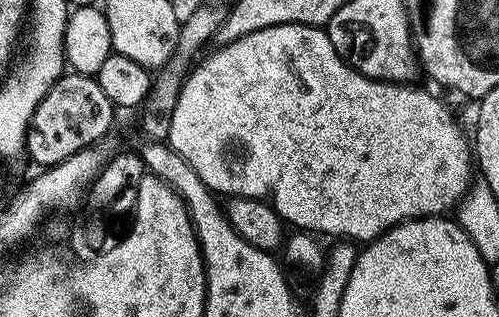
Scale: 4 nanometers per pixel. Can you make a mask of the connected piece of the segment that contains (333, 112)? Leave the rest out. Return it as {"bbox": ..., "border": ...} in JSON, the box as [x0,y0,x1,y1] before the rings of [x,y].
{"bbox":[166,23,473,241],"border":[[[290,23],[289,25],[277,25],[276,27],[266,27],[257,33],[249,33],[245,37],[241,37],[232,43],[222,44],[199,68],[196,66],[194,70],[188,74],[187,78],[183,81],[183,87],[179,90],[177,103],[171,111],[171,124],[169,125],[169,133],[166,137],[166,142],[177,153],[181,153],[181,157],[185,157],[185,161],[189,161],[189,165],[193,165],[193,170],[197,173],[197,177],[201,177],[201,181],[205,181],[205,185],[209,185],[209,189],[218,193],[223,197],[238,197],[240,199],[261,199],[271,204],[279,216],[283,218],[284,224],[290,225],[292,228],[306,231],[308,233],[318,233],[323,235],[335,235],[331,237],[342,237],[347,241],[370,241],[379,238],[392,227],[398,223],[405,223],[408,219],[425,219],[428,217],[439,217],[447,211],[456,206],[462,200],[463,196],[467,194],[472,182],[473,176],[473,147],[467,139],[463,136],[463,131],[459,128],[457,120],[451,116],[451,111],[438,99],[435,95],[430,95],[427,91],[422,91],[421,88],[415,87],[416,85],[408,85],[406,83],[389,83],[382,79],[370,79],[368,75],[362,75],[360,71],[354,71],[346,61],[339,56],[337,49],[333,49],[331,38],[327,35],[326,30],[321,27],[306,27],[305,25],[297,25]]]}

